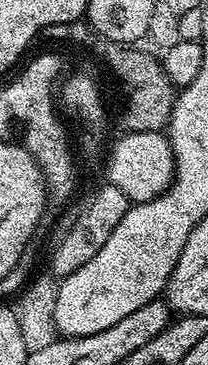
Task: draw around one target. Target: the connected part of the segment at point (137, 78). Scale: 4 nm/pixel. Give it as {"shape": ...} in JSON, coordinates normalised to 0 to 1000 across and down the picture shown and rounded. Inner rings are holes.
{"shape":[[[399,55],[240,68],[207,85],[216,104],[269,112],[337,112],[394,123],[442,142],[558,205],[596,244],[606,310],[587,321],[591,351],[644,362],[793,362],[817,342],[817,312],[837,296],[846,241],[808,222],[764,159],[673,140],[663,129],[524,118],[486,96],[442,82]]]}

